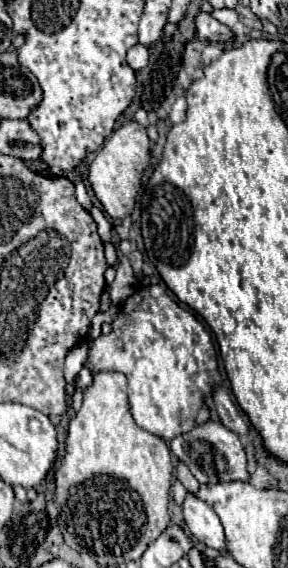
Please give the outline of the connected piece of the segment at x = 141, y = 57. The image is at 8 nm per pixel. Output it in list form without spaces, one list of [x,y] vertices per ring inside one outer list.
[[[136,44],[128,50],[128,64],[134,72],[140,72],[142,68],[146,68],[148,64],[148,48],[144,48],[142,44]]]

